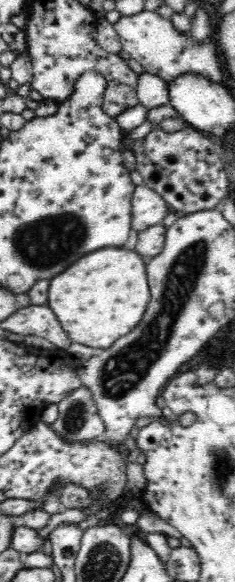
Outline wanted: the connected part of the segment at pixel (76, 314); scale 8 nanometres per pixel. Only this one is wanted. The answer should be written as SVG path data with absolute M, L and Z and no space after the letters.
M124 247L105 248L79 258L49 286L49 306L63 324L72 342L107 349L129 334L143 320L149 304L149 284L145 262Z

